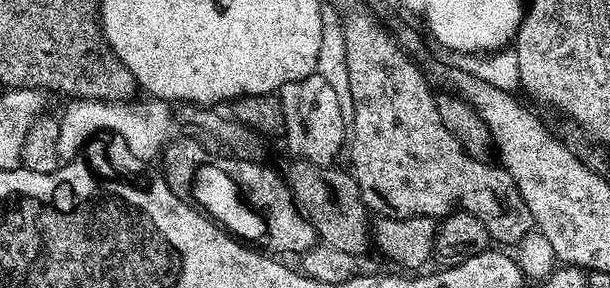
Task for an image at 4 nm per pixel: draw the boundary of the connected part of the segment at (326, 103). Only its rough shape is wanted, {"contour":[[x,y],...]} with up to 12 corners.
{"contour":[[319,73],[278,91],[285,143],[296,159],[330,167],[349,126]]}

